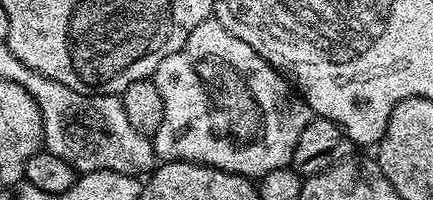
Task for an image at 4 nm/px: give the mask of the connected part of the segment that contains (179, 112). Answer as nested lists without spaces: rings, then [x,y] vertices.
[[[216,18],[195,25],[184,45],[156,64],[151,78],[163,96],[163,125],[151,137],[158,160],[200,163],[246,177],[260,177],[271,173],[271,169],[292,164],[295,141],[299,141],[299,133],[307,129],[311,118],[308,105],[276,67],[251,49],[247,41],[232,35]]]

